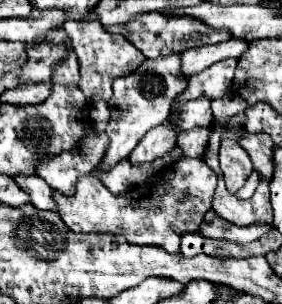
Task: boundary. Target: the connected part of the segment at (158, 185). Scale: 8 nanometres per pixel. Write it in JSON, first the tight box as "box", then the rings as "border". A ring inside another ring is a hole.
{"box":[53,159,217,253],"border":[[[189,159],[187,165],[183,165],[183,175],[181,177],[162,177],[170,175],[172,166],[169,169],[162,170],[153,177],[153,181],[147,181],[145,185],[141,185],[139,189],[129,191],[127,195],[113,195],[105,189],[105,185],[101,181],[97,181],[97,177],[85,175],[79,179],[77,183],[77,191],[73,199],[63,197],[61,193],[53,193],[57,207],[59,207],[59,215],[65,221],[65,225],[71,231],[77,233],[89,233],[89,231],[109,231],[109,235],[121,235],[125,237],[129,243],[135,245],[159,245],[169,253],[179,253],[179,239],[185,231],[189,229],[197,229],[199,223],[203,221],[205,211],[211,207],[211,195],[217,187],[217,175],[213,175],[213,169],[207,167],[207,163],[203,159]]]}

